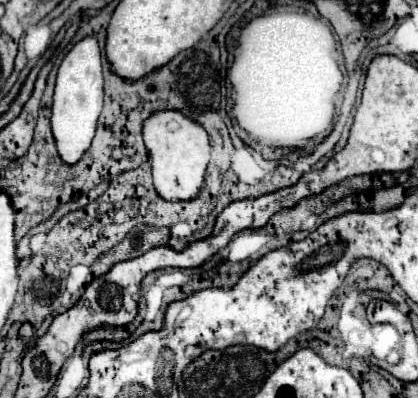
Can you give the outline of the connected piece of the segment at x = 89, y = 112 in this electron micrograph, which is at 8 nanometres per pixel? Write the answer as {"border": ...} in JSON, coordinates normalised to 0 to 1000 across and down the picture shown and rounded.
{"border":[[[206,90],[172,116],[172,126],[148,151],[134,191],[120,307],[139,387],[158,412],[182,412],[196,397],[201,377],[211,377],[215,352],[225,347],[230,302],[244,276],[244,251],[249,251],[249,196],[244,196],[239,116],[230,95]]]}

